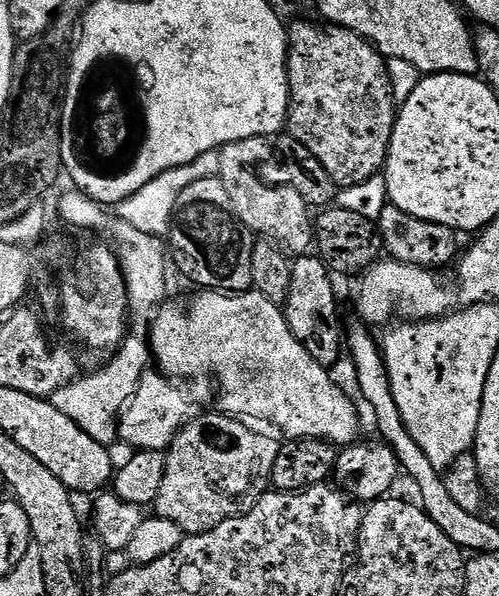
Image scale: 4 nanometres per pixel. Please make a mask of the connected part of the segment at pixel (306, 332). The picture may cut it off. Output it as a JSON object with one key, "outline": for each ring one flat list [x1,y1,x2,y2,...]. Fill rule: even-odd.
{"outline":[[307,253,293,260,292,289,284,314,292,333,308,349,319,365,327,369,344,355,344,326,338,316,338,295,334,292,335,276,317,254]]}

